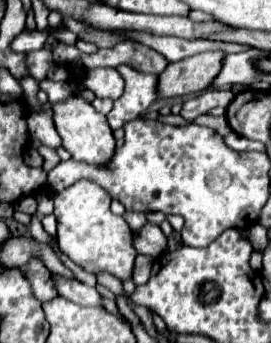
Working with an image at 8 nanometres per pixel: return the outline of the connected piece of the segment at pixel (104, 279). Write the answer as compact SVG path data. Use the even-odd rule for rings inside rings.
M100 272L97 275L97 282L110 289L115 295L124 294L122 282L107 272Z

